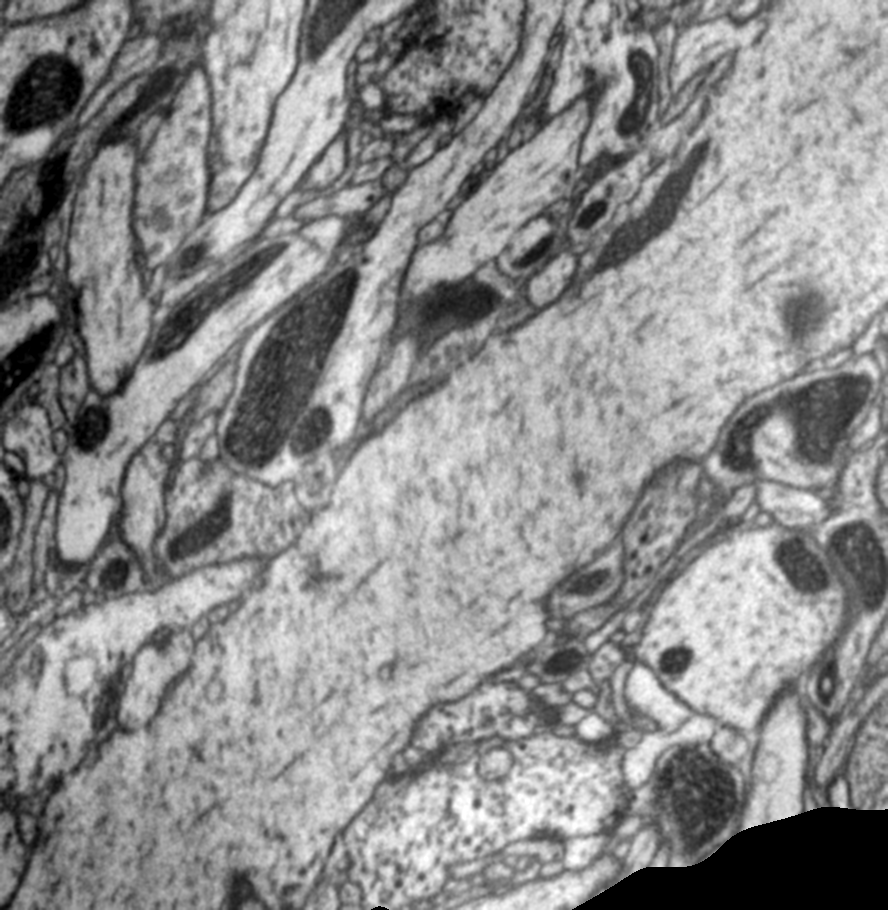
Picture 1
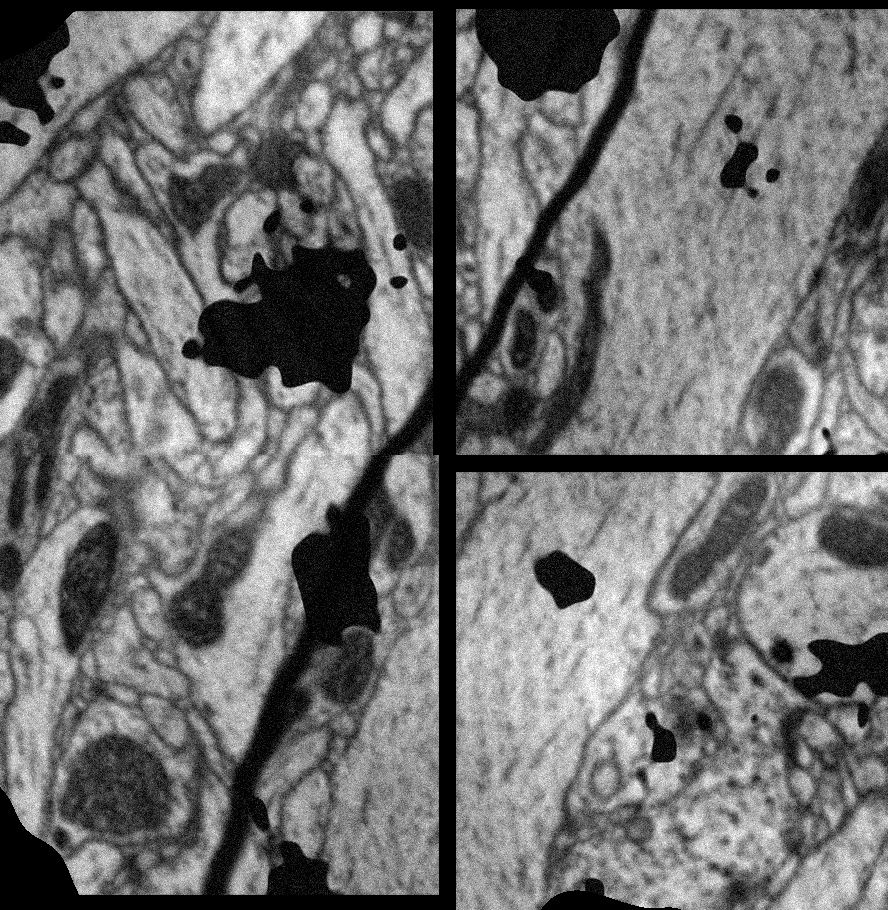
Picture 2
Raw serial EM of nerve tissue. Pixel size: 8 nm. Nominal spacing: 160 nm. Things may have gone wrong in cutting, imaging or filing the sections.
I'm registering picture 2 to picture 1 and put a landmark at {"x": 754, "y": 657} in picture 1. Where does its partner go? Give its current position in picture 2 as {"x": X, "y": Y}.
{"x": 833, "y": 613}

